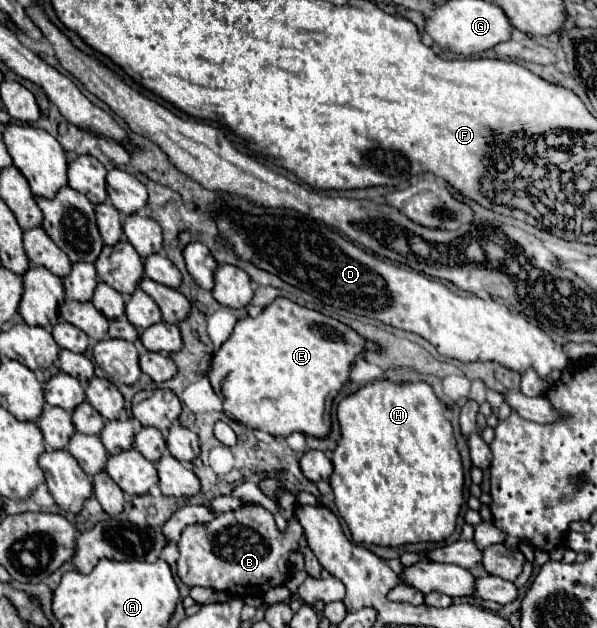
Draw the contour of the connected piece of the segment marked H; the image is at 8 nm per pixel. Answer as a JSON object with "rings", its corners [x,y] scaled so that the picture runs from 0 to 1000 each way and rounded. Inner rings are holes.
{"rings":[[[648,604],[628,607],[611,613],[608,619],[601,619],[598,626],[578,632],[568,648],[564,648],[564,664],[568,664],[568,677],[571,677],[571,689],[575,699],[568,702],[564,715],[558,718],[558,756],[551,763],[558,785],[561,785],[561,804],[568,811],[568,820],[578,826],[588,855],[595,865],[625,865],[625,868],[638,868],[638,871],[675,871],[685,865],[739,865],[745,861],[765,836],[765,820],[772,814],[772,801],[776,801],[776,737],[772,737],[772,721],[765,715],[765,702],[759,693],[759,680],[755,670],[749,667],[749,651],[745,645],[739,645],[739,639],[729,632],[725,619],[715,610],[655,610]]]}

